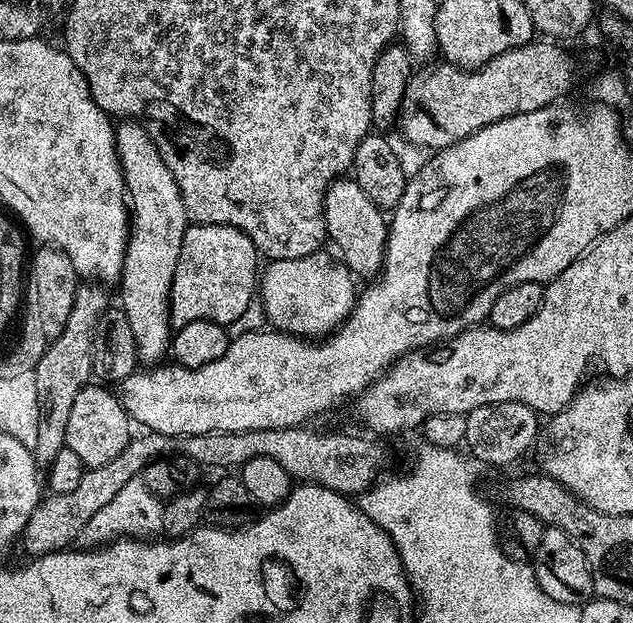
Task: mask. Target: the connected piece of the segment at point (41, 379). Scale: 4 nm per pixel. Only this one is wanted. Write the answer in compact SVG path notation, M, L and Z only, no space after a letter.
M83 282L75 290L69 319L61 333L52 339L32 374L37 389L37 439L32 446L35 465L41 470L51 466L54 457L66 447L65 429L76 393L92 379L92 342L100 316L109 308L106 290L100 283Z

